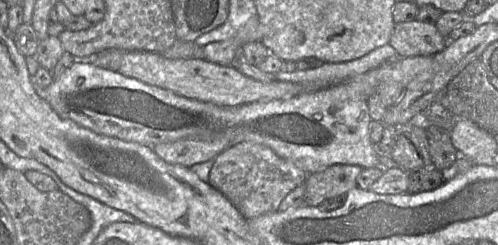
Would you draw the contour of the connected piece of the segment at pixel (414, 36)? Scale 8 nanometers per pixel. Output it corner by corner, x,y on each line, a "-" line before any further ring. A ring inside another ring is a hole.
416,19
395,23
389,44
396,50
398,57
433,56
442,51
449,39
441,35
435,23
426,23

